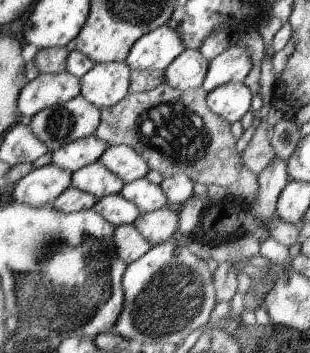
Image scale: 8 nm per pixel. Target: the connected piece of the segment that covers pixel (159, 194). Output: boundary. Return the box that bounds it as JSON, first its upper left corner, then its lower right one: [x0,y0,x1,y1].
[120,178,167,213]

